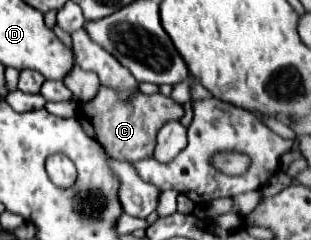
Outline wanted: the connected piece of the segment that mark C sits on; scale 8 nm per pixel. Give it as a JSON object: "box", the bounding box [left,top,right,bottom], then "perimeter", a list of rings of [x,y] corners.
{"box":[76,86,184,162],"perimeter":[[[100,86],[98,94],[92,100],[78,104],[76,116],[82,130],[90,138],[98,140],[114,160],[138,162],[144,158],[154,158],[158,130],[162,128],[162,124],[166,124],[166,120],[182,118],[184,110],[180,104],[176,104],[174,100],[170,100],[160,92],[150,96],[134,92],[128,100],[122,100],[114,88]]]}

